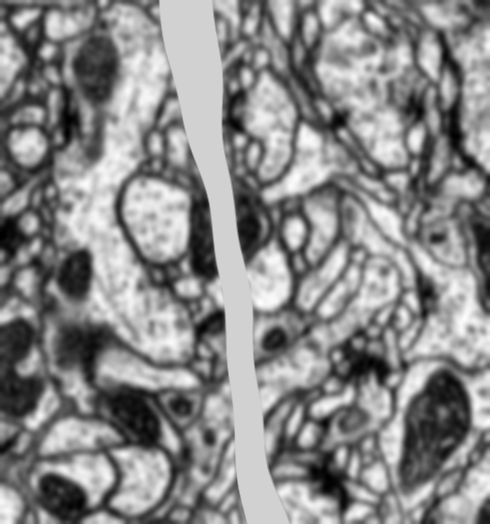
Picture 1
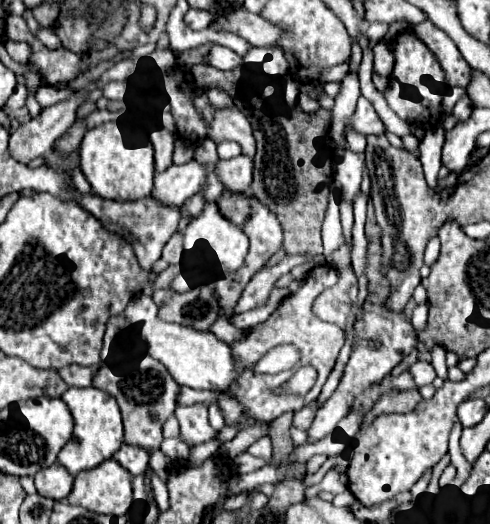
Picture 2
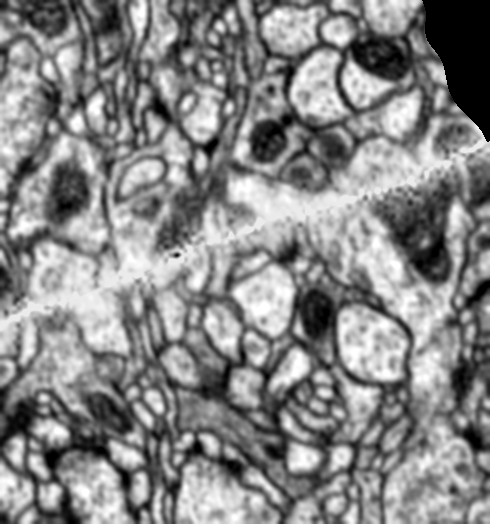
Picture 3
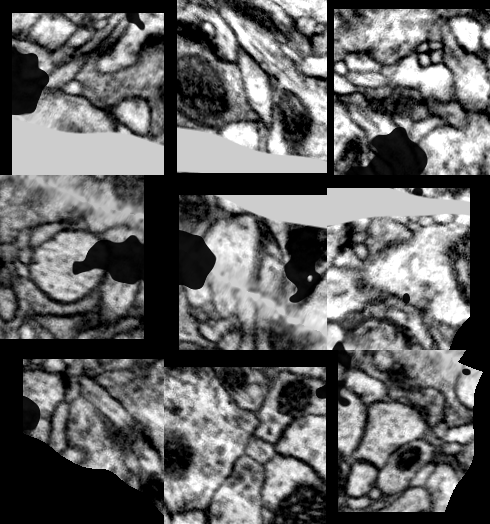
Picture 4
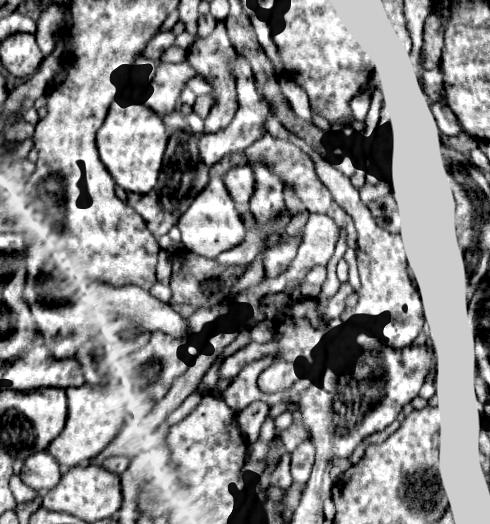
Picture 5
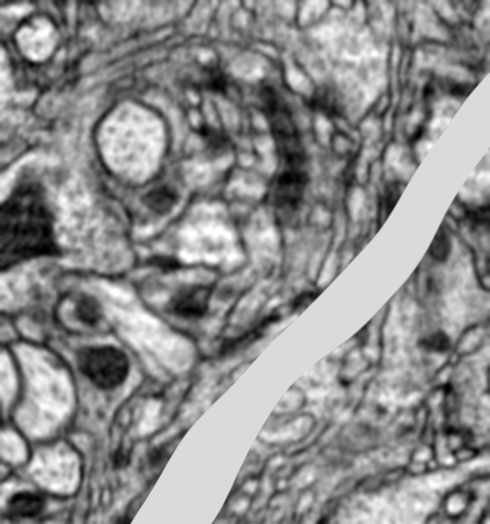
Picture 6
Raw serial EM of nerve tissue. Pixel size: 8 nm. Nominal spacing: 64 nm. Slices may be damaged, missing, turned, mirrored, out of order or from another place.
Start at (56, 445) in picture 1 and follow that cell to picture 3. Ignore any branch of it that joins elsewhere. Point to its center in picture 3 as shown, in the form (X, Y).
(397, 117)

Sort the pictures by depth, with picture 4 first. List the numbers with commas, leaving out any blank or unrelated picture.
4, 2, 6, 3, 5, 1

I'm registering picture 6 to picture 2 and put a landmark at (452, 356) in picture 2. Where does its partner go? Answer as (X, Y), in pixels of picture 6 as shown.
(453, 443)

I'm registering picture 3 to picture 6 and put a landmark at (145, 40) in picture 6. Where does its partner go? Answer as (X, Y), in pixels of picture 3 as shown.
(409, 441)

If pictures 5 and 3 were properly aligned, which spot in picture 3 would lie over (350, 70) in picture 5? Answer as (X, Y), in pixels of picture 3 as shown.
(194, 493)

